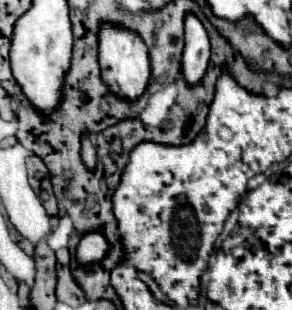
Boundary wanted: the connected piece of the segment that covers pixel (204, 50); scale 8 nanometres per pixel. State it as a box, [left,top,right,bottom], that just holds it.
[183,16,209,86]

